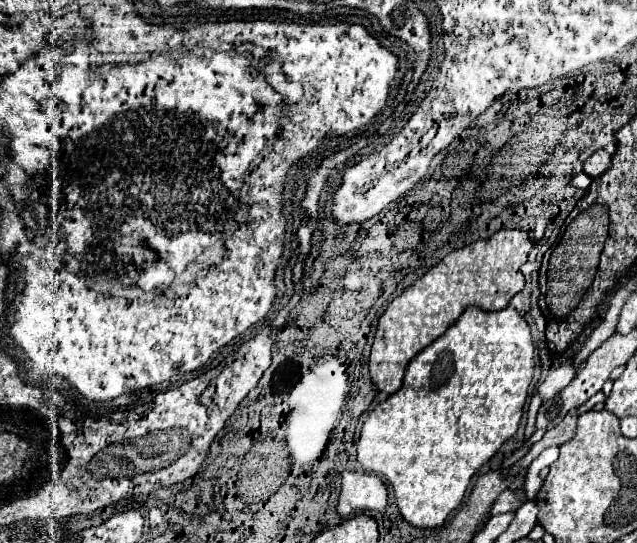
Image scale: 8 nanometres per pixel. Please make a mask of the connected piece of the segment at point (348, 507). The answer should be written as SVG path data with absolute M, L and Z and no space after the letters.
M343 471L337 503L337 513L341 517L351 517L351 513L363 511L385 511L385 507L387 487L377 475Z

